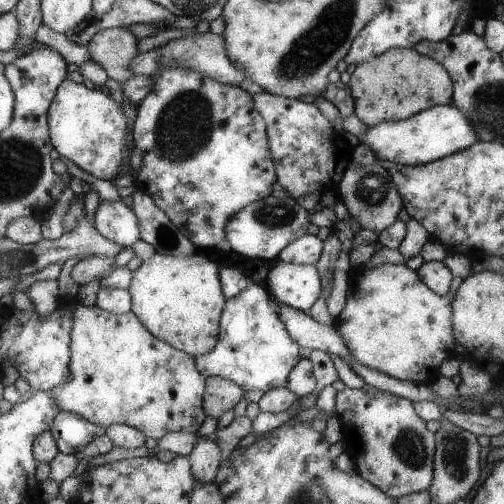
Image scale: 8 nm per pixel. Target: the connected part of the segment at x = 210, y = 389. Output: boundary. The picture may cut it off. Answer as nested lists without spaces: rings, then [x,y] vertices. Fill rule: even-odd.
[[[219,376],[207,379],[204,400],[207,417],[218,420],[229,410],[234,410],[245,398],[243,390],[239,384]]]

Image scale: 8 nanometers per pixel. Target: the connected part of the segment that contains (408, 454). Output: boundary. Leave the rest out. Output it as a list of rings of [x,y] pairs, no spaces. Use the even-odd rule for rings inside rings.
[[[370,385],[359,390],[345,387],[335,400],[336,416],[345,432],[347,454],[359,476],[390,499],[431,488],[436,471],[435,434],[429,432],[427,421],[417,415],[413,401]]]

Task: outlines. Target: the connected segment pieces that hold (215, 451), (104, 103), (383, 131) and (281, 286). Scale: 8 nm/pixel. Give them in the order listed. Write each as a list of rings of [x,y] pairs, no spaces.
[[[198,435],[199,444],[189,454],[192,472],[197,480],[201,480],[201,482],[216,482],[223,452],[221,452],[218,444],[212,442],[207,436]]]
[[[67,78],[58,89],[48,118],[55,154],[72,161],[79,169],[103,181],[119,177],[122,162],[131,156],[135,145],[129,132],[126,104],[119,104],[104,88],[89,83],[75,84]]]
[[[440,105],[409,116],[409,119],[385,120],[377,126],[368,127],[360,143],[369,146],[375,152],[375,156],[383,162],[395,162],[401,166],[417,166],[452,156],[455,152],[465,150],[478,141],[472,122],[459,108],[453,105]]]
[[[276,261],[265,276],[275,301],[308,312],[322,295],[323,280],[315,265]]]

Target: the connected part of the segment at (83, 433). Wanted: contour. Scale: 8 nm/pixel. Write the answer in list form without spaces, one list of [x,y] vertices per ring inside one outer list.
[[[62,411],[53,420],[50,432],[53,434],[60,453],[77,455],[85,450],[95,438],[107,435],[107,427],[97,426],[83,416],[71,411]]]

